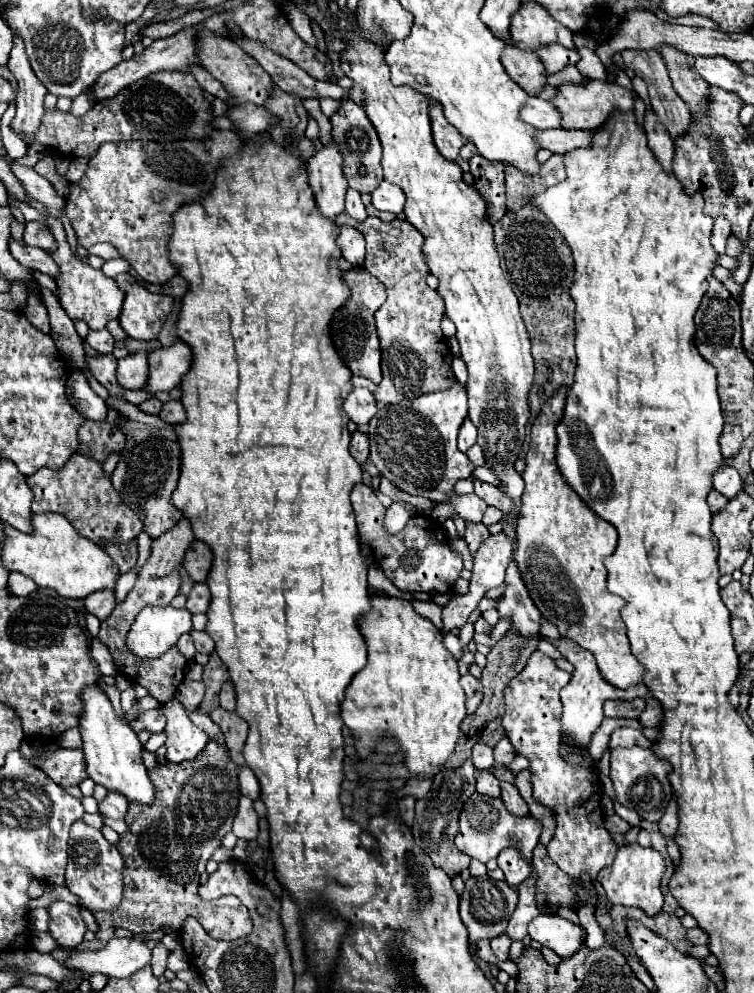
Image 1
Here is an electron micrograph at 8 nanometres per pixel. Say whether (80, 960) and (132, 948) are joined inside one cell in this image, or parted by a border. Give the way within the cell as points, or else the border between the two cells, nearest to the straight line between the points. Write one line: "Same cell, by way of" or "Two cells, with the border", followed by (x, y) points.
Same cell, by way of (107, 959)

